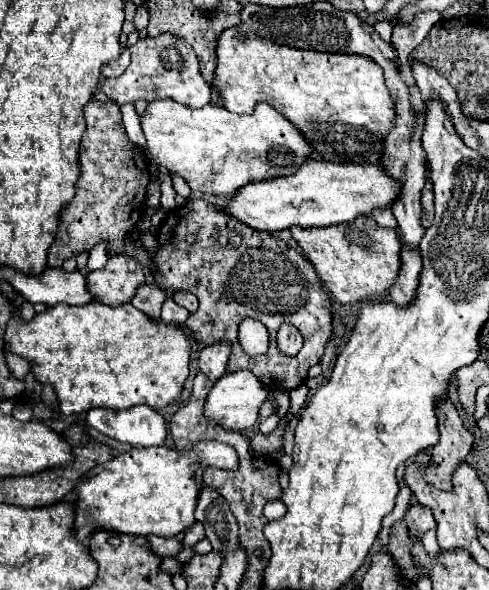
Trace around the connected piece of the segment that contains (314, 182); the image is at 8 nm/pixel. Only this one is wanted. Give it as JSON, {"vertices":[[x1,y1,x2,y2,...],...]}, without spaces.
{"vertices":[[306,160,296,174,268,178,260,182,250,182,242,192,236,192,230,202,222,208,224,214,248,224,256,230,278,232,290,226,332,226,340,222,354,220,360,214,370,214,374,208,388,208,400,194,400,184,384,174,380,166,374,164,336,164,326,160]]}

